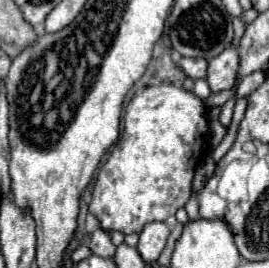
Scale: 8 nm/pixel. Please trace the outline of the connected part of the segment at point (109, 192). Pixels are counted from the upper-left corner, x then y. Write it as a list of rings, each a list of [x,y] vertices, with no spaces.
[[[159,83],[159,85],[151,85],[151,87],[145,87],[145,91],[137,97],[133,97],[127,107],[125,107],[125,117],[123,117],[123,135],[119,139],[119,143],[113,147],[109,159],[105,161],[105,165],[99,169],[99,175],[97,175],[97,181],[95,181],[95,195],[91,199],[91,205],[89,205],[89,211],[99,219],[101,227],[105,231],[121,231],[121,233],[141,233],[143,227],[151,221],[165,221],[169,215],[175,215],[175,211],[179,207],[183,207],[191,195],[191,183],[193,183],[193,173],[195,173],[195,167],[199,165],[199,161],[205,157],[207,153],[207,147],[209,147],[209,111],[205,107],[205,103],[191,91],[183,89],[183,87],[177,87],[173,83]]]

